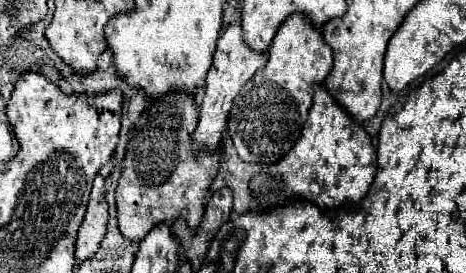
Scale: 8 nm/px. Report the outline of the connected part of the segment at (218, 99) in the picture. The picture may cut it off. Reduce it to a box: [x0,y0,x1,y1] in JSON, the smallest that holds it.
[192,23,266,151]

